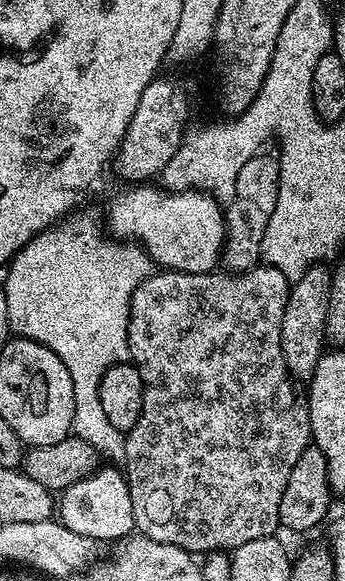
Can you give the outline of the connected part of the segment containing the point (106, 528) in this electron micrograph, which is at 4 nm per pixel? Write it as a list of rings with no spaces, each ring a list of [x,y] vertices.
[[[99,467],[92,475],[84,477],[80,482],[68,486],[66,491],[61,493],[60,503],[56,508],[61,524],[74,531],[83,538],[92,540],[114,540],[121,541],[135,531],[134,515],[132,514],[132,498],[130,487],[126,485],[126,477],[121,471],[114,468]]]

